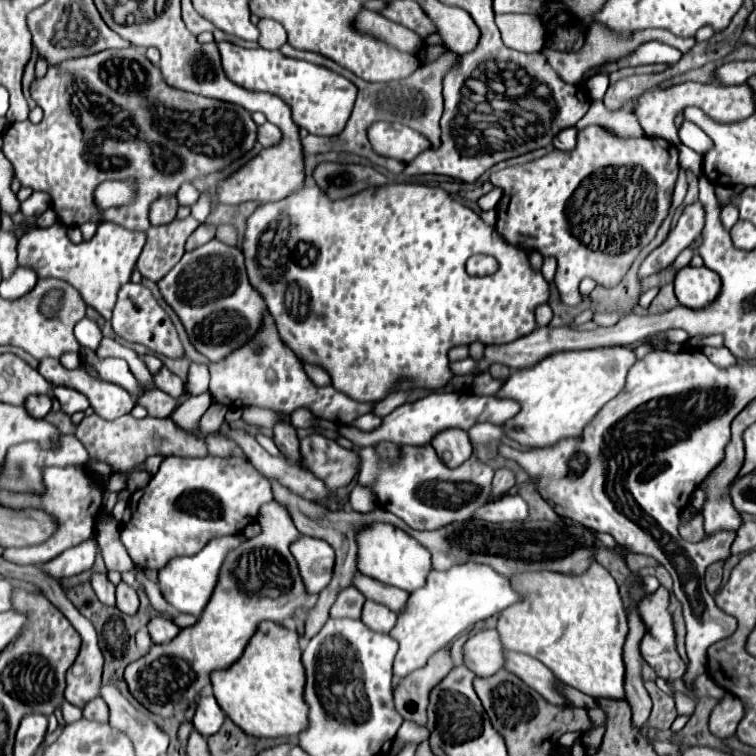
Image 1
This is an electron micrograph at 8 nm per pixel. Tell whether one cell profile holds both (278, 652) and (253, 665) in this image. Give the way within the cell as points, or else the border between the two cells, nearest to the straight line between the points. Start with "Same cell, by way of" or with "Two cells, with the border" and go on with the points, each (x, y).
Same cell, by way of (268, 664)

